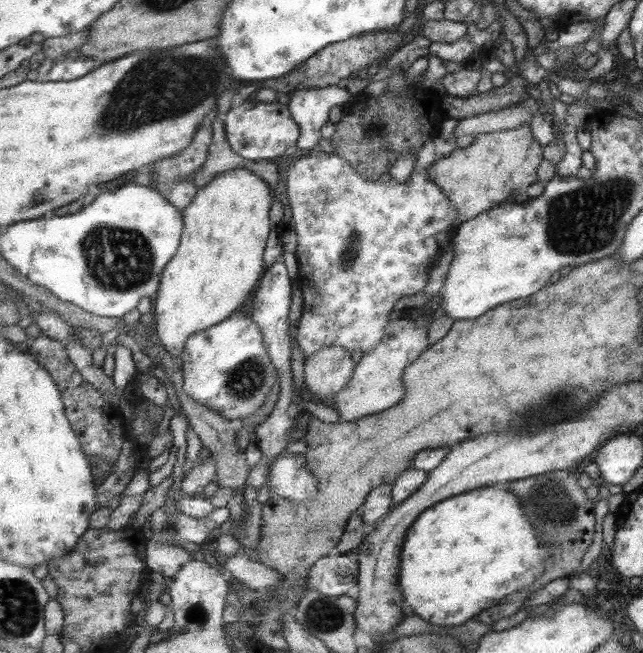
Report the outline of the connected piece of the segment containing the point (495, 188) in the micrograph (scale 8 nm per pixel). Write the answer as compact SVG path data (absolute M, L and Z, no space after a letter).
M519 124L513 130L474 135L469 146L454 148L448 156L434 160L429 165L427 178L441 188L456 215L449 235L453 235L462 222L497 207L499 200L505 198L505 192L535 183L542 158L543 150L537 140L533 140L530 124Z

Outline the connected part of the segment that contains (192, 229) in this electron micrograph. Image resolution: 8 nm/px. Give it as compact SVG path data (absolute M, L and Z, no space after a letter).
M241 167L215 175L208 185L196 190L192 202L181 211L184 229L180 245L165 266L160 286L157 286L157 296L153 298L155 337L169 356L180 356L190 337L224 321L239 304L243 304L261 274L261 254L269 234L272 202L268 184L257 174Z

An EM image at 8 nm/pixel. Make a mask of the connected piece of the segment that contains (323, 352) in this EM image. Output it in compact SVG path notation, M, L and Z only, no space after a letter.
M325 346L304 360L305 391L316 400L331 398L348 384L353 374L353 360L344 348Z

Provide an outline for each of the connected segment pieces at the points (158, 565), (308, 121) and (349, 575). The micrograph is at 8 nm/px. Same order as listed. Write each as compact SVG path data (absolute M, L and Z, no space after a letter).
M153 535L147 539L145 546L145 566L150 572L157 572L165 578L177 574L180 566L191 560L191 554L186 549L175 545L167 545Z
M336 85L320 89L297 89L289 93L287 108L299 128L296 148L303 152L313 149L321 139L319 128L327 122L327 112L331 106L343 105L350 95L345 88Z
M329 553L312 565L307 574L307 590L319 591L328 597L345 595L357 582L357 562L349 560L349 555Z

